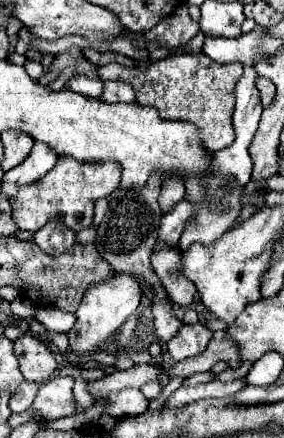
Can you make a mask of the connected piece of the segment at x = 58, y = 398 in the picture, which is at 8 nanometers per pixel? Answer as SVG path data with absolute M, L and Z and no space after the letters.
M71 376L53 378L53 380L45 382L39 388L31 410L43 420L57 420L57 418L75 414L73 382L75 380Z

